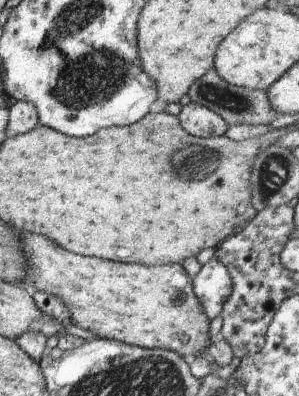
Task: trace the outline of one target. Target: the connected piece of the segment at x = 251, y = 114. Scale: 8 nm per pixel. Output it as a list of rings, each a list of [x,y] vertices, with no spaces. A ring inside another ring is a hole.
[[[210,68],[202,78],[196,79],[196,82],[189,87],[190,90],[188,90],[187,95],[191,102],[207,106],[210,110],[217,112],[224,118],[229,127],[236,126],[236,124],[270,125],[278,115],[281,115],[270,106],[267,90],[247,89],[230,84],[224,78],[220,78],[220,74],[214,68]]]

